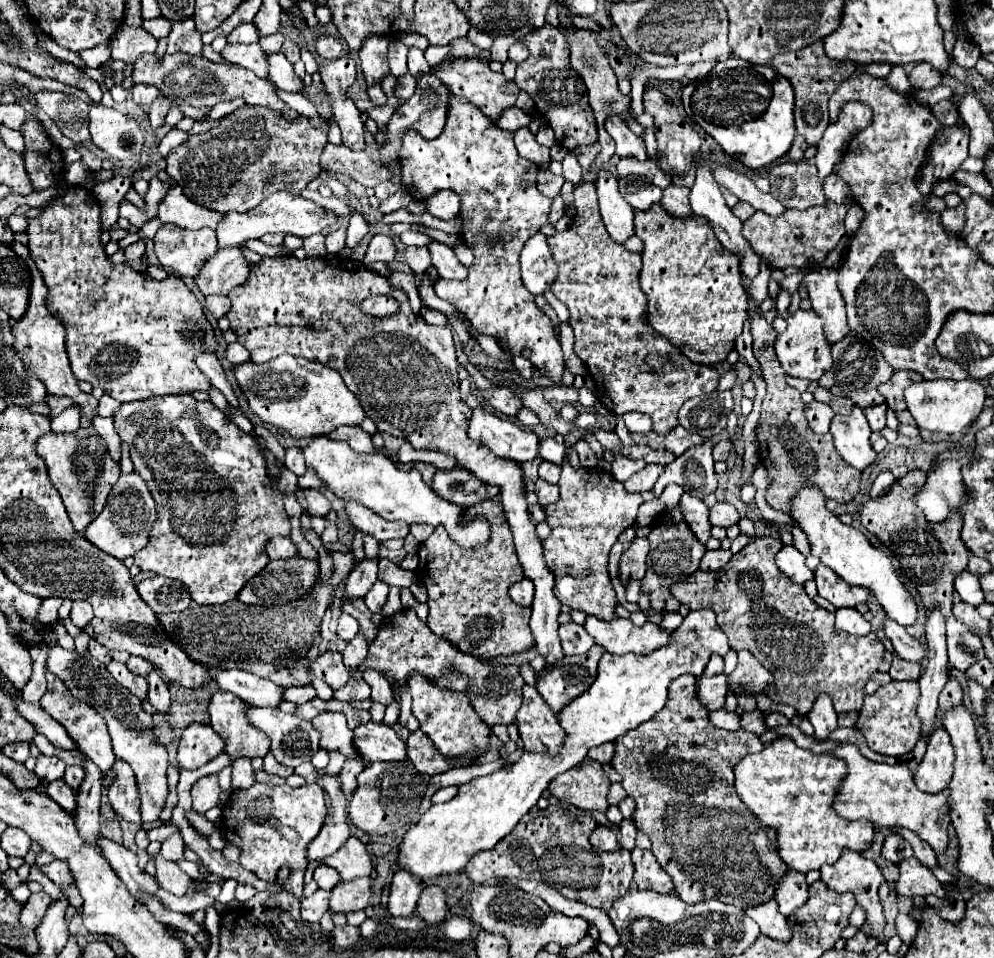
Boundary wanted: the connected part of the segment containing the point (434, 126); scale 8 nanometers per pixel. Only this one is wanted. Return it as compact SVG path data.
M426 73L426 75L420 75L418 77L418 85L416 85L416 91L414 95L404 101L392 115L390 119L390 131L388 131L388 141L386 145L382 147L380 151L380 159L382 163L388 163L388 161L394 161L398 159L398 153L400 153L400 135L408 129L414 129L418 131L424 139L436 139L442 131L444 131L444 125L446 125L446 115L448 115L448 99L452 97L452 93L448 91L448 87L434 75L434 73Z

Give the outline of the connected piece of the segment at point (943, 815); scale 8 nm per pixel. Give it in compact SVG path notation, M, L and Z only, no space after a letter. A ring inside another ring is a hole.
M840 743L840 747L830 753L844 759L848 765L848 777L842 781L834 803L840 817L866 819L890 831L910 829L920 839L930 843L936 855L942 855L948 849L948 789L940 791L938 795L924 793L916 787L914 775L908 767L890 767L886 763L868 761L860 755L856 745Z

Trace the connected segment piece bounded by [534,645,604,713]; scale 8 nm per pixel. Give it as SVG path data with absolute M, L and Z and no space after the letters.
M594 645L582 655L568 655L554 667L536 673L534 687L554 713L558 713L564 703L570 703L576 695L584 693L586 687L594 683L598 661L602 655L604 649L600 649L600 645Z

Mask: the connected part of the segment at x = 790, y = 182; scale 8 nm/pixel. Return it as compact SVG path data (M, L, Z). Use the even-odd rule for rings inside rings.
M808 161L780 163L768 171L768 179L770 193L776 195L786 209L808 209L826 203L818 171Z

